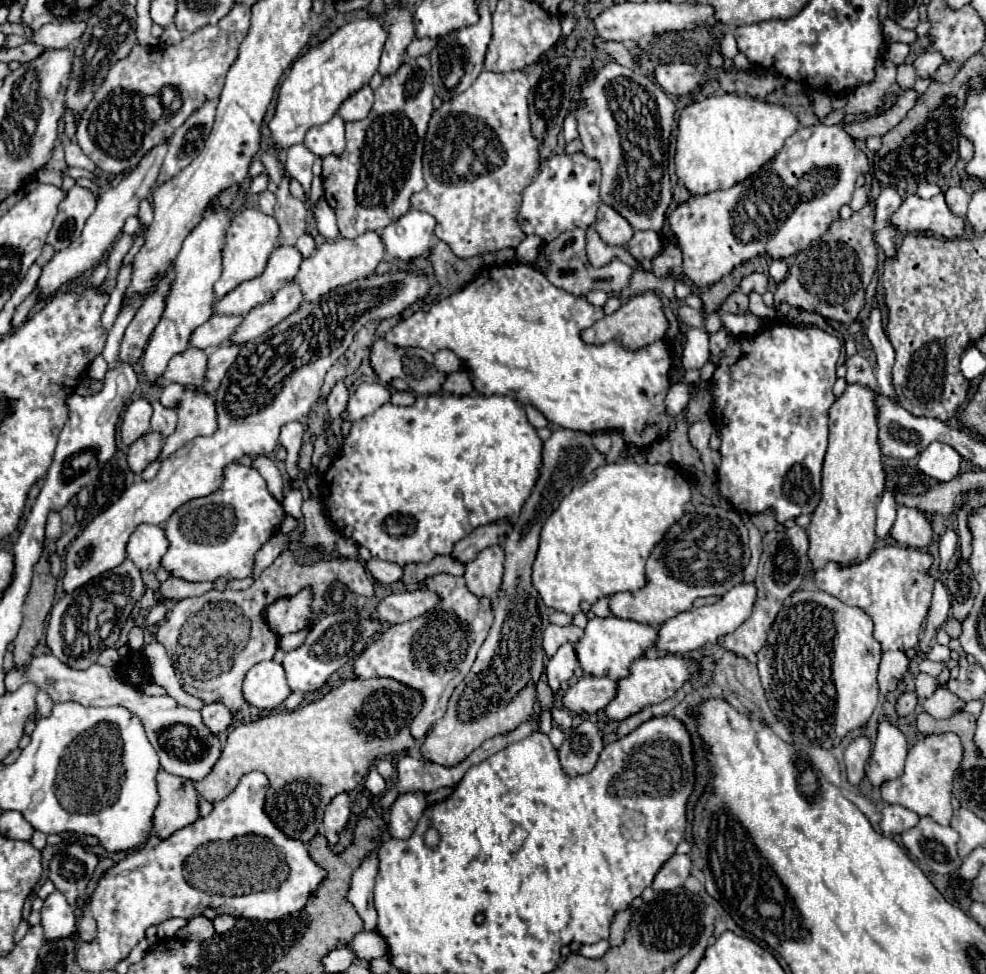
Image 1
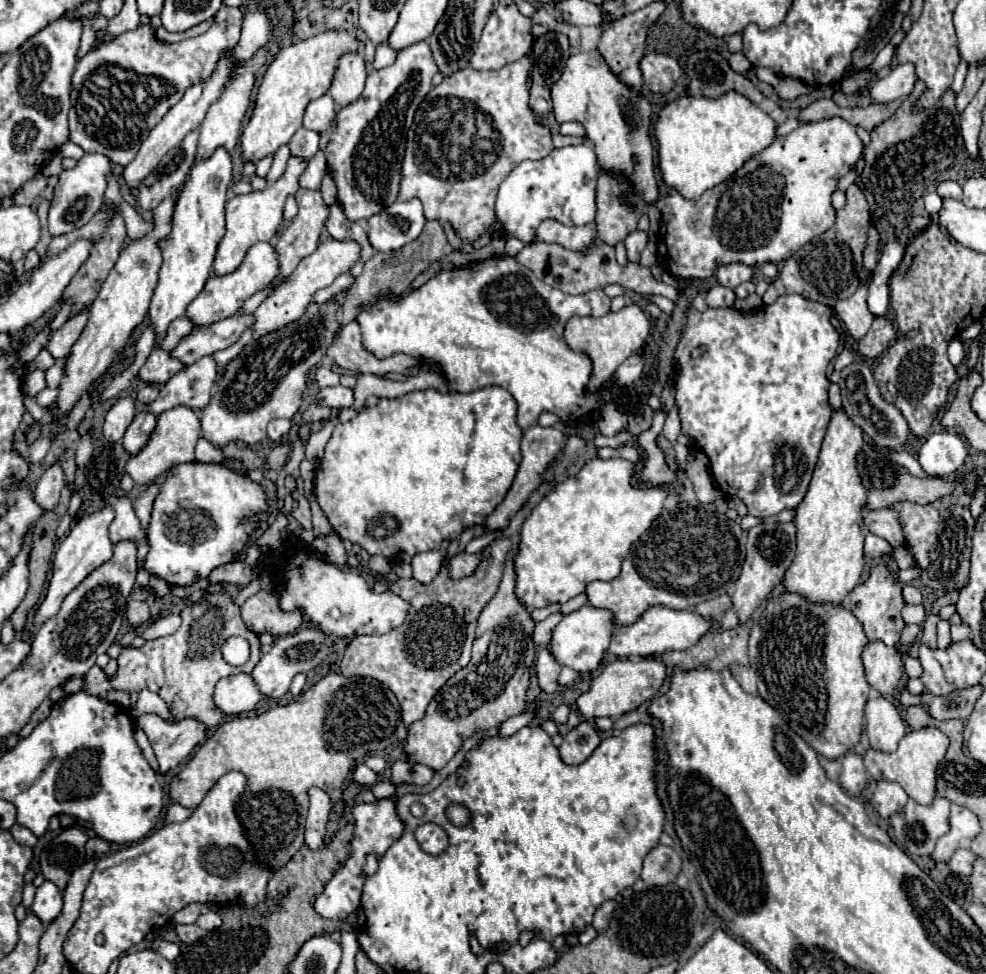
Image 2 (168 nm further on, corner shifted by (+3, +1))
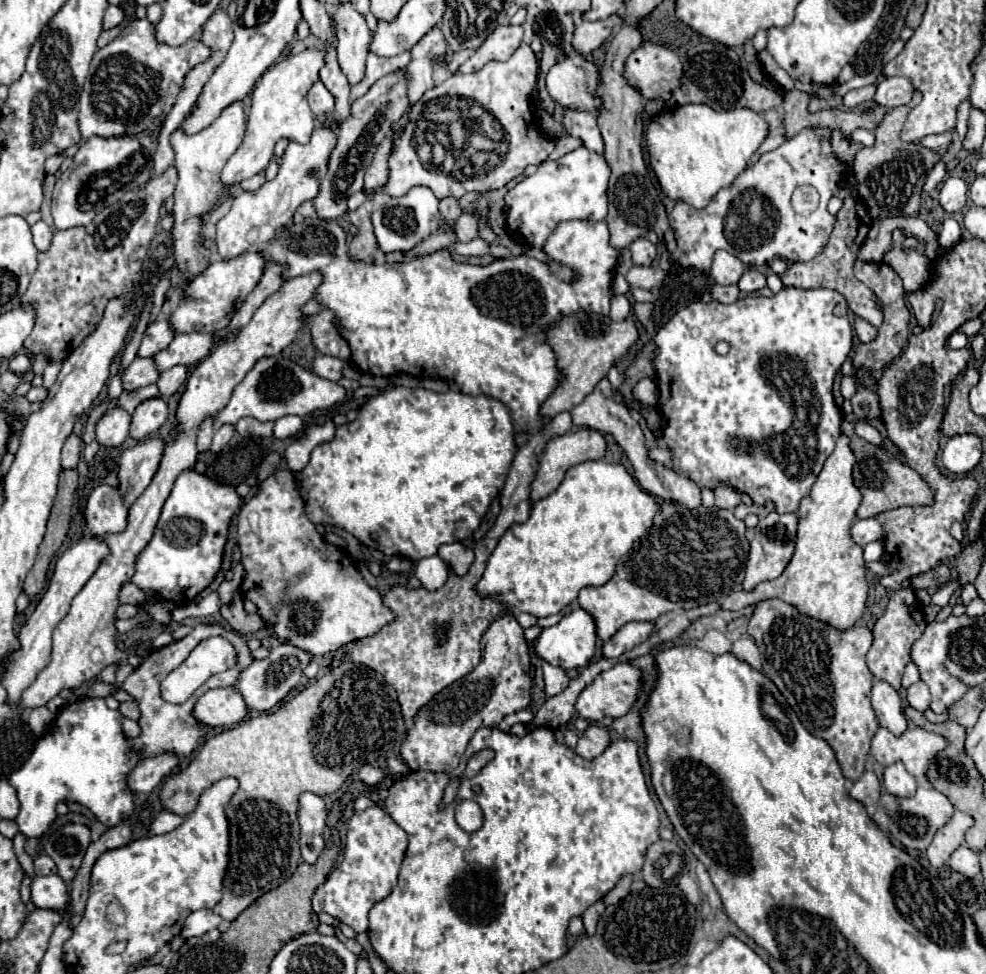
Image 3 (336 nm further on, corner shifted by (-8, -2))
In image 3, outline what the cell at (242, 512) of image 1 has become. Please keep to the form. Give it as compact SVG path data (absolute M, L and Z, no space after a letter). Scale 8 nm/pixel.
M195 470L181 472L161 510L153 538L137 556L131 582L143 592L153 590L159 600L173 602L175 606L193 602L221 570L229 522L241 504L243 498L237 496L233 486L215 484Z

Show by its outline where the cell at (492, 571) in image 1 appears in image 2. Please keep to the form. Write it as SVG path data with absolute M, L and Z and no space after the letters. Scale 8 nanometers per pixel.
M462 553L456 559L452 559L448 563L448 567L450 567L450 573L454 579L462 579L462 577L474 575L476 569L480 567L480 561L482 561L482 553L474 553L474 555Z

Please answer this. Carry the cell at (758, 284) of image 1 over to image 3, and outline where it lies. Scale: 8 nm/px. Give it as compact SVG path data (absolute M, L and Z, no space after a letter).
M717 250L713 256L709 274L715 278L717 284L737 284L745 270L747 270L747 266L741 264L741 260L737 260L733 254L729 254L725 250Z

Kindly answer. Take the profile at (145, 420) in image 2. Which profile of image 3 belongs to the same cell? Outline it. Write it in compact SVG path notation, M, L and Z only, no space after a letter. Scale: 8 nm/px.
M157 396L141 402L135 412L131 414L131 430L129 434L135 440L141 440L161 428L161 424L167 420L167 402Z

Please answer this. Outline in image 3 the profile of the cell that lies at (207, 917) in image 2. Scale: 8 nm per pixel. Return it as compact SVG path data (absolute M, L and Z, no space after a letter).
M207 908L195 910L195 912L191 912L187 916L187 920L185 920L183 930L181 930L179 936L181 936L181 940L189 940L193 936L203 936L205 932L217 928L219 922L221 922L221 918L213 910L207 910Z

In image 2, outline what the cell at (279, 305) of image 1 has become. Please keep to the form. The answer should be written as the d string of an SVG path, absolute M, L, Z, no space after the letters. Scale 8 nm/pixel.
M238 313L224 321L218 321L214 325L196 327L194 333L190 333L190 337L186 337L186 341L182 341L182 345L172 349L172 357L180 359L184 365L190 365L204 355L212 355L216 351L228 349L230 345L234 345L240 339L240 335L246 329L252 329L254 323L256 323L254 315Z

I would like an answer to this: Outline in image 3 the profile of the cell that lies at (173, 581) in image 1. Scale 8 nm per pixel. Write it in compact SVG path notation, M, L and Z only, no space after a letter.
M125 582L119 592L119 604L141 604L145 602L145 592L139 590L133 582Z

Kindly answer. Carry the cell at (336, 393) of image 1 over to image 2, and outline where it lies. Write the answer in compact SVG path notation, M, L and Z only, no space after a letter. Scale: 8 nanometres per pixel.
M320 365L316 369L316 381L320 387L334 387L340 383L340 377L328 365Z

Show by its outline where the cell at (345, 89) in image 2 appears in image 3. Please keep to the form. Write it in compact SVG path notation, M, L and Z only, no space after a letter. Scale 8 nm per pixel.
M343 2L333 14L337 34L337 58L349 84L357 84L365 74L365 58L369 54L369 36L365 18L355 10L353 2Z

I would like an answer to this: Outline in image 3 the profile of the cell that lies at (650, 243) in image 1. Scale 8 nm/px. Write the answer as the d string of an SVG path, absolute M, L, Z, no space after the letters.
M639 238L635 240L631 246L631 260L635 266L651 266L651 262L657 256L657 248L647 240L647 238Z

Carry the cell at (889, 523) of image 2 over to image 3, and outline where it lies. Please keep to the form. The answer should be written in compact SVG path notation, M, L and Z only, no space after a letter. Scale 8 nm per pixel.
M875 518L855 520L855 522L851 524L851 538L853 538L855 544L859 544L859 546L865 546L865 544L875 542L875 540L883 540L881 524L877 524Z

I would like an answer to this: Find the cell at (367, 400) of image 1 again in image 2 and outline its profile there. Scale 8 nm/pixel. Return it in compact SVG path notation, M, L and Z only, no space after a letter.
M342 385L326 387L326 389L320 389L318 403L326 405L326 407L332 407L332 409L352 407L352 403L354 403L354 391L348 389L348 387L342 387Z

